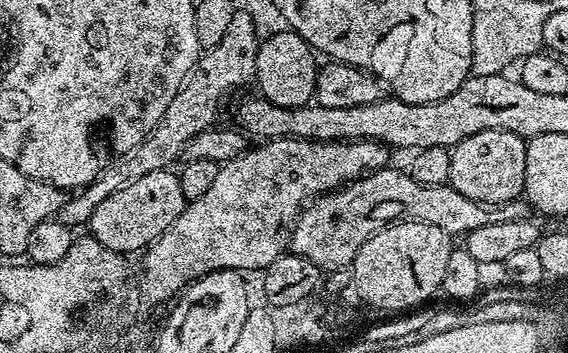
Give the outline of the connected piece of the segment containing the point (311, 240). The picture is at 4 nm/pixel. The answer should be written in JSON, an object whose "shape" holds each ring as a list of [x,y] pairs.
{"shape":[[[385,166],[353,180],[352,183],[315,197],[301,211],[290,229],[290,251],[302,258],[310,258],[321,273],[331,274],[351,269],[358,250],[375,232],[402,220],[421,220],[430,226],[438,226],[447,236],[463,237],[486,222],[514,222],[525,219],[530,208],[523,199],[508,204],[479,204],[466,194],[458,194],[449,183],[442,186],[422,186],[414,182],[411,171],[399,172],[393,166]]]}

